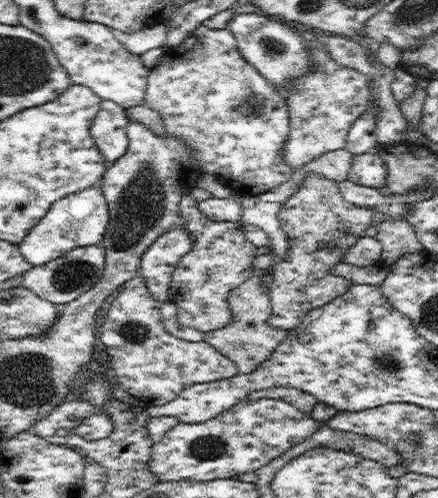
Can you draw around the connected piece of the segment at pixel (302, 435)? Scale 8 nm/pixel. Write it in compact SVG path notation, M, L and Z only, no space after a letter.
M262 398L239 402L203 423L179 422L173 426L152 447L147 468L159 482L236 478L239 474L260 470L316 433L325 433L322 422L285 400Z

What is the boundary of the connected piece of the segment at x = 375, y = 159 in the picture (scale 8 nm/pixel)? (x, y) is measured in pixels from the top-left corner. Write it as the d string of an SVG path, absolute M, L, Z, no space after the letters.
M373 152L354 156L349 178L362 186L380 188L385 185L388 169L384 160Z

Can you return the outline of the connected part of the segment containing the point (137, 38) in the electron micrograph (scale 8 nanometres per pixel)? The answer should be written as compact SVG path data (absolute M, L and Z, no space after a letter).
M160 23L151 28L146 27L134 34L127 34L113 28L110 28L110 32L129 52L141 56L144 52L165 45L166 33L168 33L166 29L168 29L166 23Z

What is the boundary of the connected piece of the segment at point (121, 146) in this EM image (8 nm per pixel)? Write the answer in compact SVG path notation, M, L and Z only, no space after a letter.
M102 100L89 131L106 161L114 163L126 154L129 145L129 121L123 106L111 100Z

